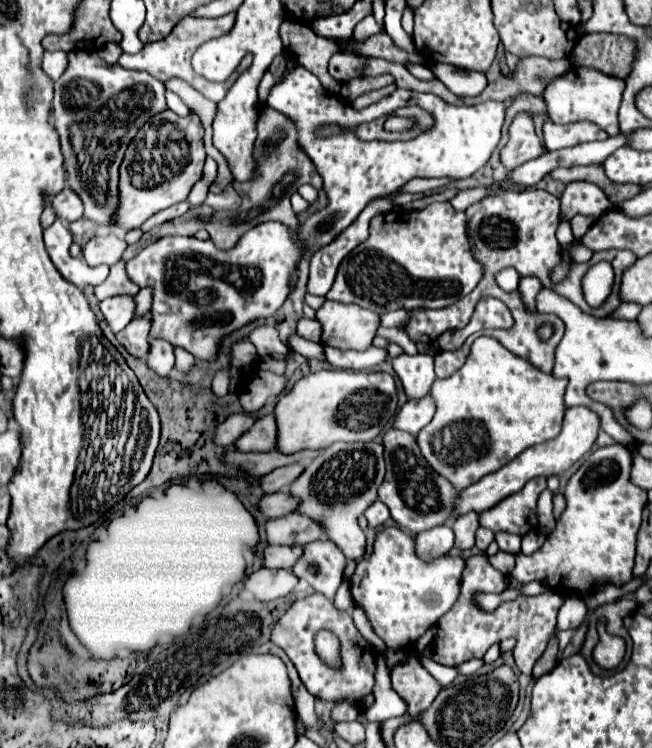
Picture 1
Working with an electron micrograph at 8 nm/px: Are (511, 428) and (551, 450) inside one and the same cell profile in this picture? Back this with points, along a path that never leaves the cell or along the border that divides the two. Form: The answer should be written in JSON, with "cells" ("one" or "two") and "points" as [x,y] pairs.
{"cells":"two","points":[[485,476],[499,471],[504,465],[511,463],[520,453],[527,451],[530,447],[556,438],[562,432],[563,418],[567,408]]}

